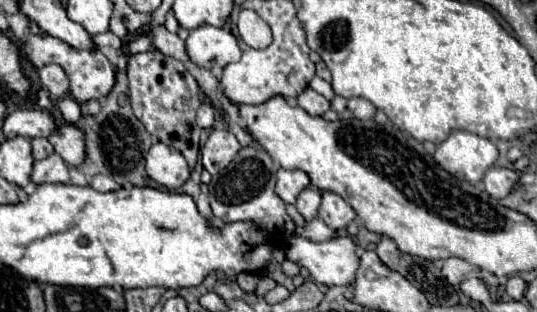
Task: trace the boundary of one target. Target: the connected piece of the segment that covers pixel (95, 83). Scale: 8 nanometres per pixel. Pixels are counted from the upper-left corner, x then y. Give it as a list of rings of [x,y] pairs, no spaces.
[[[27,34],[23,38],[23,52],[31,58],[31,62],[35,62],[37,68],[47,66],[47,64],[59,64],[71,82],[71,94],[75,96],[77,102],[103,98],[115,86],[115,70],[113,70],[111,62],[99,50],[79,50],[79,48],[73,48],[67,42],[53,38],[53,36]]]

